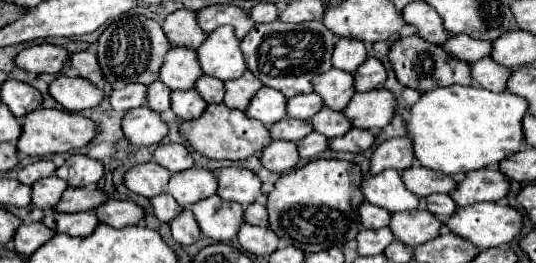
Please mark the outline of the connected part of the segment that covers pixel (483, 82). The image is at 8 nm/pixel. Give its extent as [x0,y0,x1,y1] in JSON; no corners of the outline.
[471,56,511,92]

